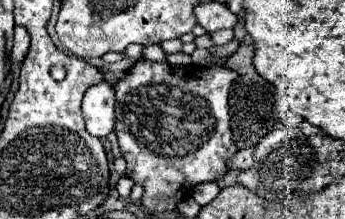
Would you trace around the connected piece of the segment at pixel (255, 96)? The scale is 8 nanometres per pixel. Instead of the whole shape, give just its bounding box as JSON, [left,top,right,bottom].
[210,44,278,148]

